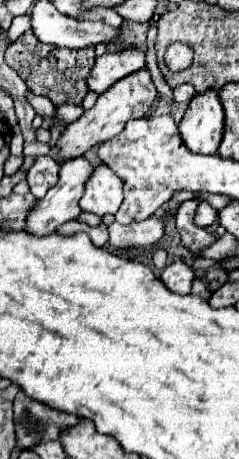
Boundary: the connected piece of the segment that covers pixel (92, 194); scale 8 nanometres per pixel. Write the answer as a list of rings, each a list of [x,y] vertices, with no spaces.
[[[101,165],[93,171],[91,179],[87,181],[79,207],[81,211],[103,217],[107,213],[115,215],[121,201],[123,201],[123,183],[111,173],[111,169],[107,169],[107,165]]]

